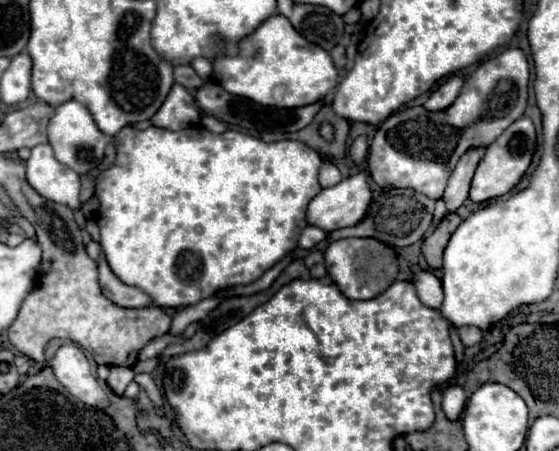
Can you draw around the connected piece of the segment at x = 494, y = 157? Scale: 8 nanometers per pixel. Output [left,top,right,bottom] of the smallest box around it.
[470,117,536,203]

